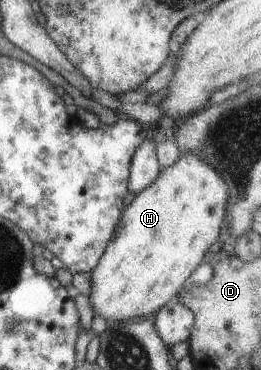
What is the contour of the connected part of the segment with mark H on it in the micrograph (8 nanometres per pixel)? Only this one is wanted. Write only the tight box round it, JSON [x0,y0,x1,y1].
[88,152,228,324]

